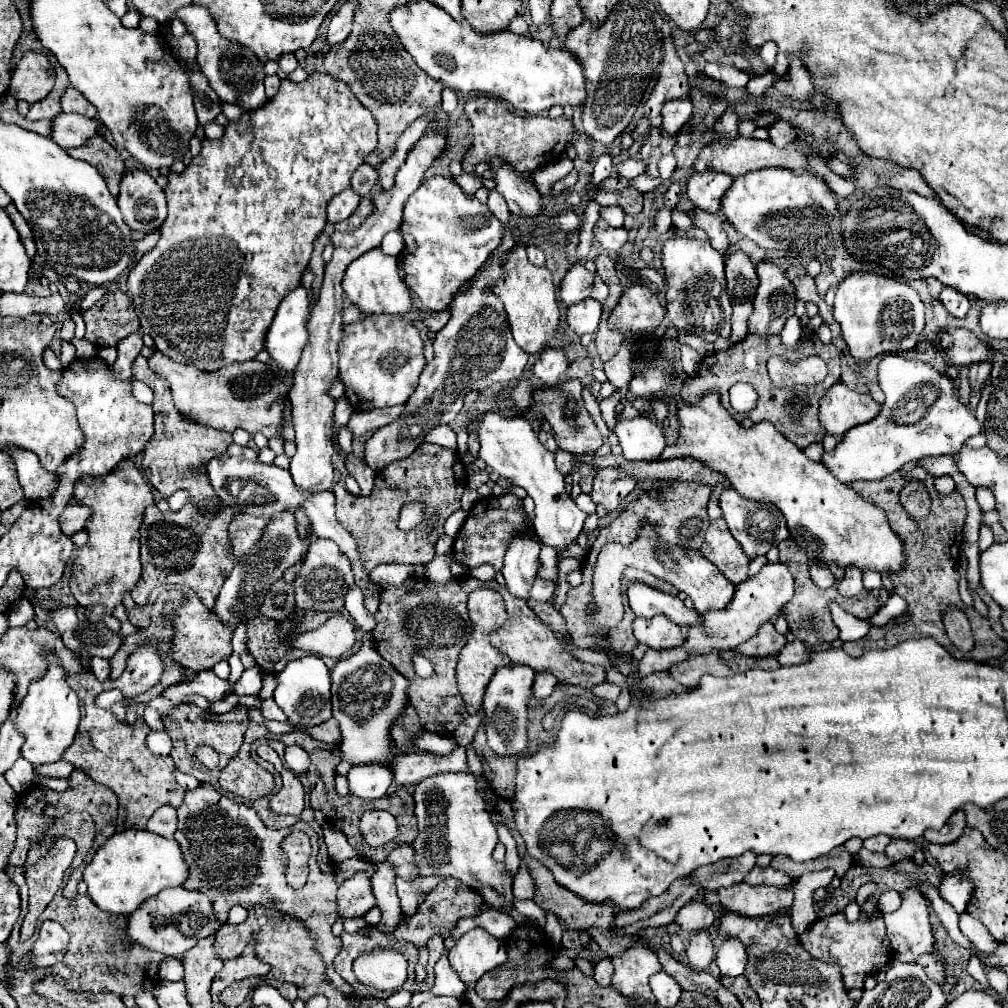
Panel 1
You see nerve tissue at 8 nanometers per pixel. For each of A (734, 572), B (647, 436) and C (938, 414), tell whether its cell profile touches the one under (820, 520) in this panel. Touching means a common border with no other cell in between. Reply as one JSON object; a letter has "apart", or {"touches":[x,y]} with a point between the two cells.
{"A":"apart","B":{"touches":[662,451]},"C":{"touches":[835,475]}}

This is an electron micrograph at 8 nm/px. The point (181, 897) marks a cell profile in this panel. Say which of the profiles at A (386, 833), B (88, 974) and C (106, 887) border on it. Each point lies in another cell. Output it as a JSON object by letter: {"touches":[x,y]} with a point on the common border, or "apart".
{"A":"apart","B":{"touches":[141,944]},"C":{"touches":[153,895]}}

